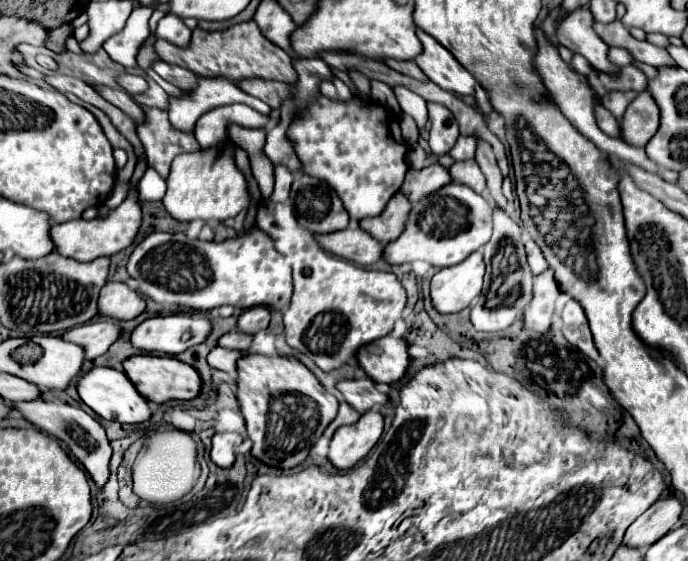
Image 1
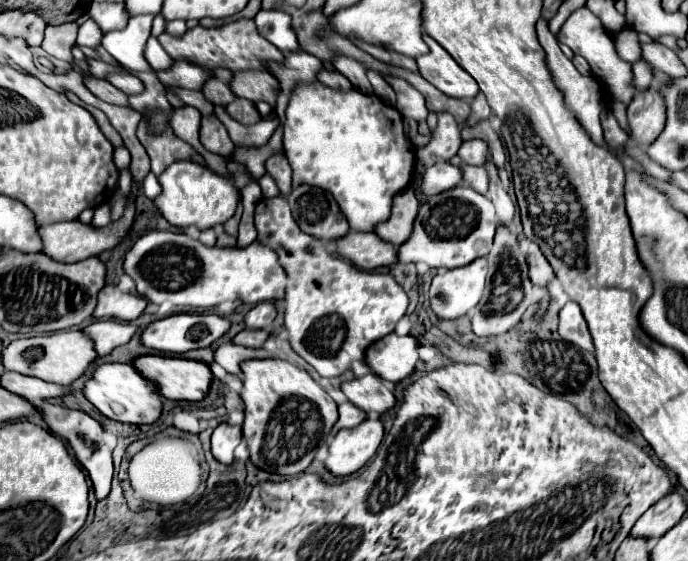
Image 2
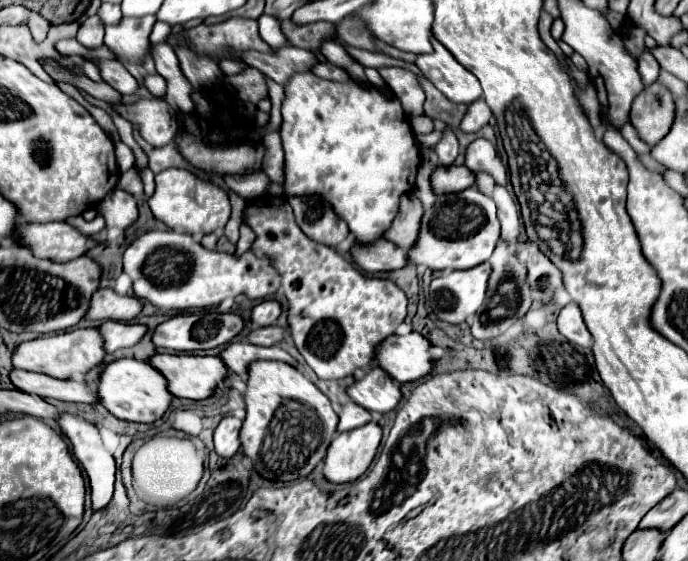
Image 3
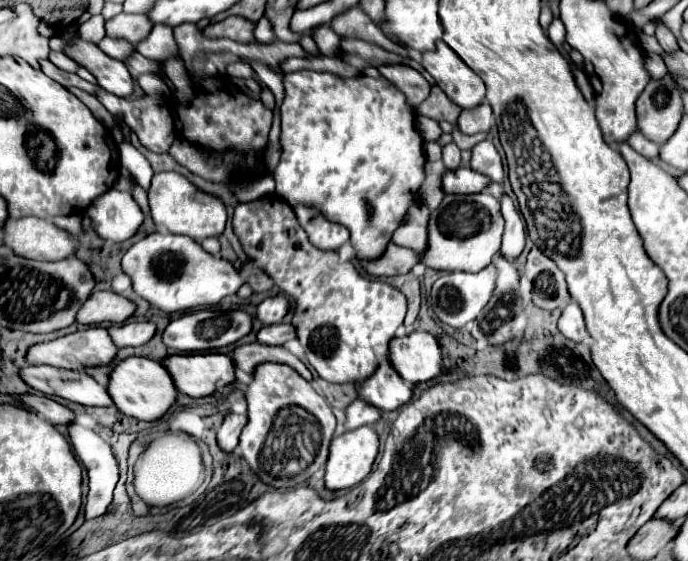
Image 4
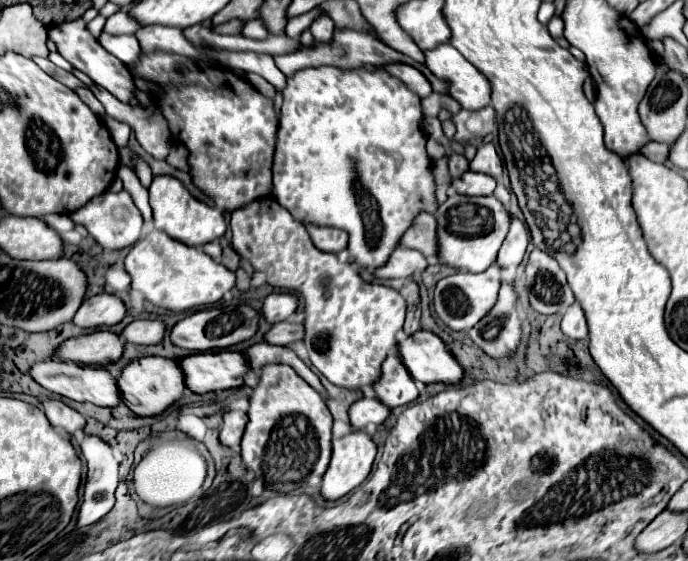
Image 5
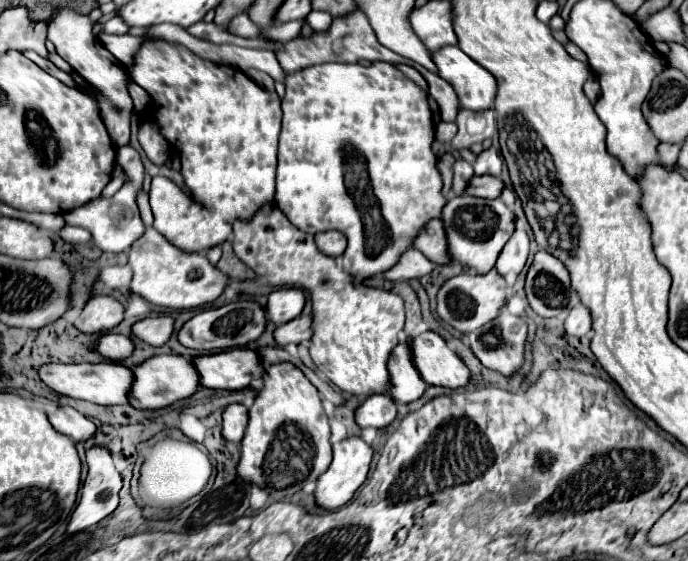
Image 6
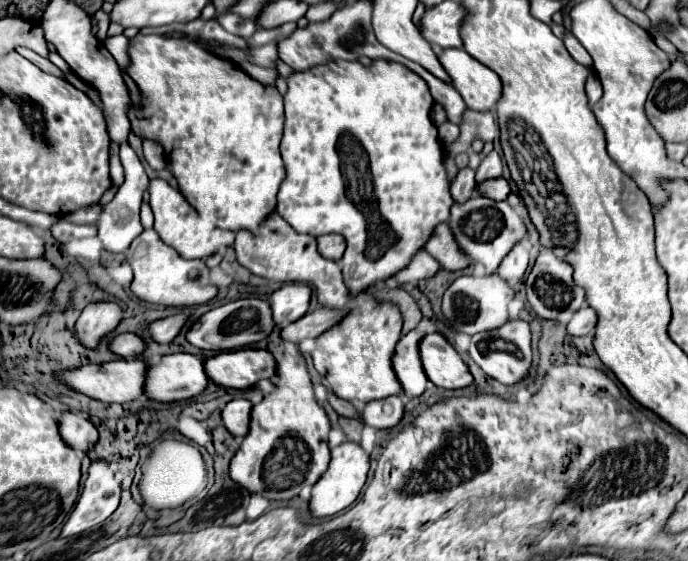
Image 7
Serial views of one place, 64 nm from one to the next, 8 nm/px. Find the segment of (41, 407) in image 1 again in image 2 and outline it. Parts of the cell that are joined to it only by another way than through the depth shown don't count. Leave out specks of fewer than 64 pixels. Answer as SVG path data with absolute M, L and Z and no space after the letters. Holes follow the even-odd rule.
M36 402L36 404L40 408L40 412L42 412L42 418L50 426L50 430L70 444L70 448L74 450L76 460L86 468L86 472L88 472L88 476L92 480L96 500L104 500L110 494L114 466L112 466L112 452L108 450L108 446L102 440L104 430L102 430L100 422L96 422L94 418L90 418L88 414L84 414L80 410L68 410L64 406L52 406L48 402Z

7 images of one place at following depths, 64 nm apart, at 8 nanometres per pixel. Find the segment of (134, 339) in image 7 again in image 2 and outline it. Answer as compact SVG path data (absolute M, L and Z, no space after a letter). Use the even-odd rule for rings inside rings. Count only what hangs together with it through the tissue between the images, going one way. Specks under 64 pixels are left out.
M64 330L64 332L54 332L50 336L16 340L8 348L4 348L2 358L4 358L6 370L20 372L26 376L38 376L46 382L68 386L84 374L84 370L98 358L98 354L92 338L88 338L82 330Z

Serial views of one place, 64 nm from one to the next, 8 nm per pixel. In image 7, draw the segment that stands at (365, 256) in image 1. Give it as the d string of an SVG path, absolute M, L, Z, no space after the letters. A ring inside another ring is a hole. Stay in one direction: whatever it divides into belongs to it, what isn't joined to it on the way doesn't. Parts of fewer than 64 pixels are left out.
M418 252L412 262L394 276L394 282L396 284L406 284L406 282L418 282L418 280L424 280L424 278L432 278L438 270L440 270L440 262L434 260L428 252Z

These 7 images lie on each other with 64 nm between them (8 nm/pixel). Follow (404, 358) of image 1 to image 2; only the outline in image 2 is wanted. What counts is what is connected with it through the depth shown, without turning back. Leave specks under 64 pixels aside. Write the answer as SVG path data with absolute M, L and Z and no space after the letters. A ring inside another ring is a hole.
M388 334L366 350L366 364L382 380L398 384L418 368L418 348L420 342L414 336Z

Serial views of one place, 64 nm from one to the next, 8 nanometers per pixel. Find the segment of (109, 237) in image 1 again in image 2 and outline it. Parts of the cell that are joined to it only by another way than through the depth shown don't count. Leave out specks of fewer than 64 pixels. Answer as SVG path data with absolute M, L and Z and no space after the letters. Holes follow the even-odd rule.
M132 184L132 202L128 204L126 208L126 214L122 220L118 222L112 222L108 228L92 228L88 224L82 224L80 220L72 220L72 222L56 222L56 224L46 224L46 226L38 226L38 232L40 232L40 238L42 238L42 254L50 256L52 260L60 260L60 262L80 262L84 258L90 258L90 256L96 256L108 248L114 248L122 238L124 234L128 232L132 220L134 220L134 198L138 194L138 186ZM114 230L114 234L112 234Z

